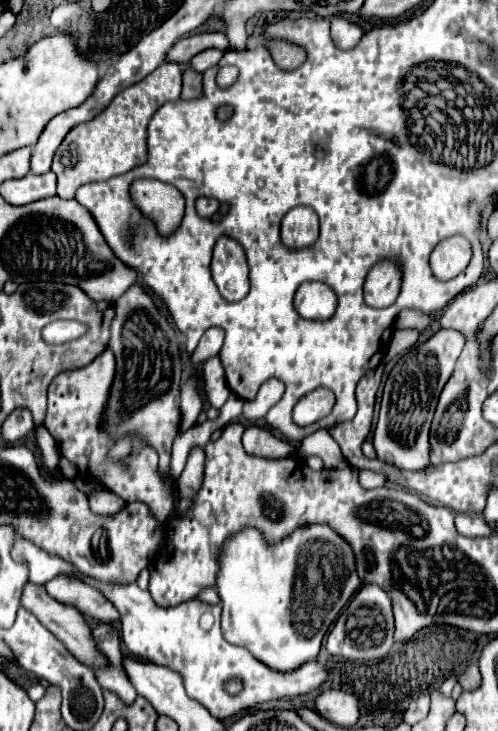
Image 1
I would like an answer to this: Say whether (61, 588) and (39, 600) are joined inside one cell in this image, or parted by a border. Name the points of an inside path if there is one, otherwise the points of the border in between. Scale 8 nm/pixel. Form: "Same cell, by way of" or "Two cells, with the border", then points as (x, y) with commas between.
Two cells, with the border (44, 585), (45, 590), (53, 598), (60, 600), (62, 603), (71, 604), (71, 606), (76, 607), (87, 618)

